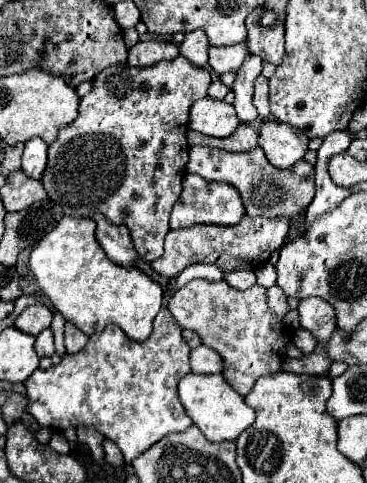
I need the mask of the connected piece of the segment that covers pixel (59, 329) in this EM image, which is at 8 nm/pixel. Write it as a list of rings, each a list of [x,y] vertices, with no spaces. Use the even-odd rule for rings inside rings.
[[[55,311],[50,328],[52,329],[54,334],[55,352],[60,357],[64,357],[64,355],[66,354],[66,349],[64,345],[65,322],[66,321],[61,316],[61,314]]]

